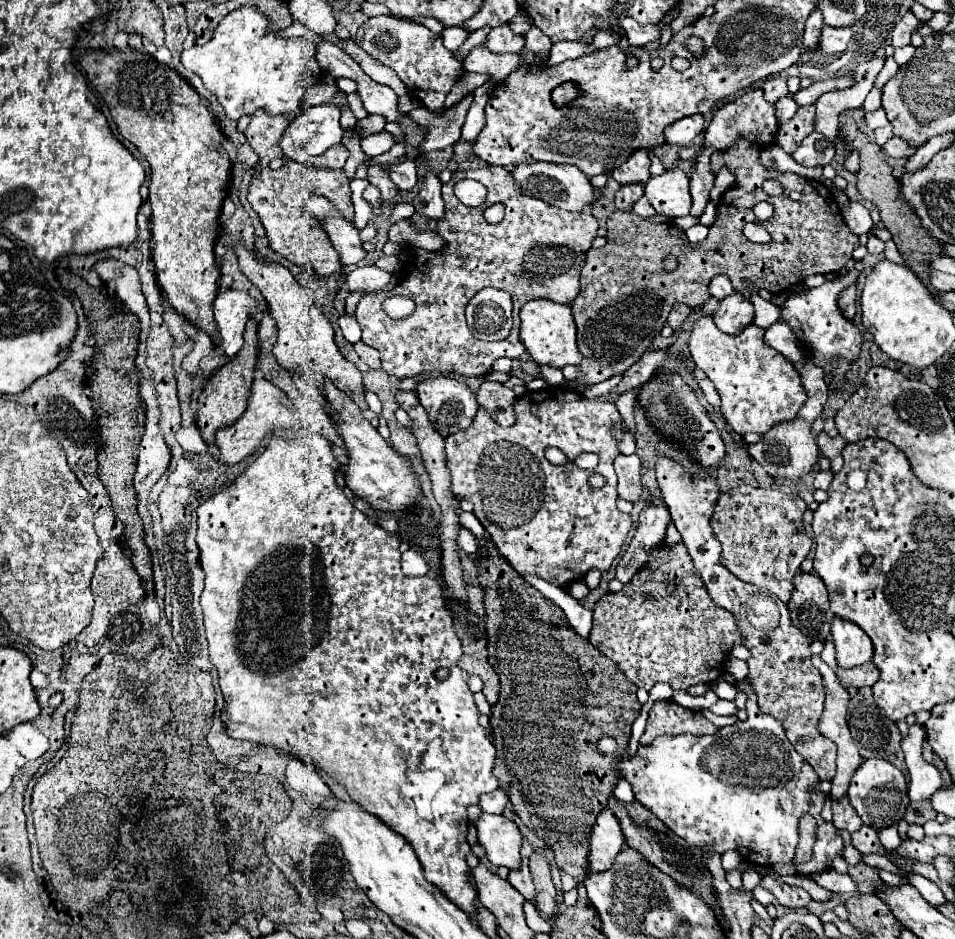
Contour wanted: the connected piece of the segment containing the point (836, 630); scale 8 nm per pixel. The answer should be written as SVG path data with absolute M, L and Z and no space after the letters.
M835 616L831 624L831 634L841 668L853 668L873 658L873 642L857 624Z

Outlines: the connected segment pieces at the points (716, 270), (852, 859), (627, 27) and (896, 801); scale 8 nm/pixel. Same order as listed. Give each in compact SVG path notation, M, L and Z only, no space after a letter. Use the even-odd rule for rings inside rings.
M739 140L723 158L737 180L735 186L721 196L717 208L719 216L709 228L709 238L703 242L691 246L685 232L675 224L653 224L649 218L637 216L635 212L617 210L609 216L607 244L587 252L585 266L581 268L581 292L571 302L577 344L583 354L579 368L585 372L585 378L575 382L597 384L623 374L649 350L675 304L687 304L689 308L705 304L707 286L717 274L729 276L733 288L751 300L751 292L745 286L747 282L751 282L755 290L765 288L771 294L779 294L801 284L811 274L839 272L851 260L859 238L847 228L835 196L825 184L791 172L767 170L759 162L759 150L749 140ZM769 178L777 180L783 190L795 188L803 192L801 198L793 202L787 194L767 196L761 184ZM761 200L773 204L773 216L763 222L753 214L753 206ZM747 222L761 224L773 236L773 242L749 242L741 232ZM667 254L679 260L679 268L671 274L663 272L661 262Z
M838 829L837 833L842 837L845 849L843 850L843 856L845 856L845 860L847 860L847 864L851 864L851 866L855 866L855 864L859 864L859 866L863 866L861 864L861 852L859 850L855 850L855 846L853 846L851 841L850 833L846 830Z
M621 16L619 26L623 26L625 36L627 36L629 44L633 44L633 46L645 46L647 42L659 38L659 34L661 34L659 26L653 26L653 24L641 26L641 24L637 24L637 20L633 20L629 16Z
M881 758L863 760L863 764L855 770L855 774L851 778L847 796L849 796L849 802L853 804L855 812L863 820L863 824L871 826L875 830L883 830L883 828L893 826L899 820L903 820L903 814L909 804L907 782L905 782L903 772L899 768L895 768L891 762L881 760Z

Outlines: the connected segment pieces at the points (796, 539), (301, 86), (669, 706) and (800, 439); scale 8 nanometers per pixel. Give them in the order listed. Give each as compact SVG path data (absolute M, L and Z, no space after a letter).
M737 486L719 496L711 526L721 542L721 564L739 580L773 592L779 600L789 602L793 576L811 550L811 540L803 530L801 516L807 504L801 498L779 490Z
M243 6L231 14L227 14L221 24L215 30L215 36L203 44L203 46L193 46L189 50L183 50L181 54L181 64L189 70L195 72L203 84L217 96L221 106L225 108L225 114L231 120L239 120L243 114L253 114L259 108L265 108L269 114L303 114L303 96L309 90L311 84L311 68L307 66L319 66L317 64L317 48L313 42L303 40L303 38L279 38L275 32L267 30L269 18L261 14L253 6Z
M673 700L655 702L649 710L647 726L641 736L641 744L651 744L657 736L677 736L677 734L715 734L719 728L711 724L701 712L687 710Z
M793 418L793 420L785 420L783 424L775 424L771 430L767 430L759 442L749 446L749 454L771 474L777 478L801 478L807 472L813 470L817 458L819 458L819 448L817 442L811 434L811 424L801 420L801 418Z

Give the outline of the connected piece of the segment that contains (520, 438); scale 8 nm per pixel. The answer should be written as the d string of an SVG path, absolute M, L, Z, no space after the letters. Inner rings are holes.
M547 386L539 392L527 392L525 396L517 398L513 408L517 420L511 428L493 424L493 418L479 408L473 424L465 432L455 432L445 440L455 496L475 504L473 514L485 526L499 554L519 574L535 574L559 588L565 588L573 580L585 578L585 574L593 568L599 572L609 570L631 528L629 514L619 512L615 506L617 476L613 470L613 458L619 454L617 440L611 434L611 422L619 422L615 404L587 400L563 386ZM547 446L557 446L563 450L569 462L565 466L549 464L543 454ZM583 452L599 454L599 464L595 470L581 470L575 466L573 460ZM593 472L599 472L607 478L607 484L599 490L591 488L587 482Z

